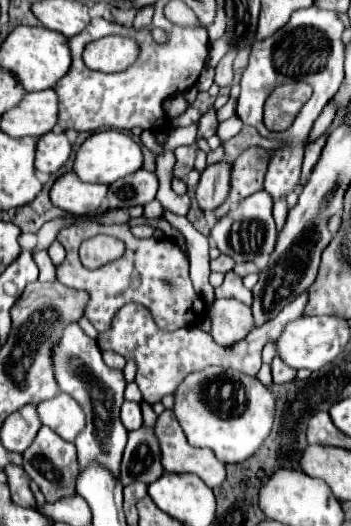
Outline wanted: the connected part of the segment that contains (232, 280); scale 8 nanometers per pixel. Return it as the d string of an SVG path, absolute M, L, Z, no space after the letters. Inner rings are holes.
M235 272L225 274L225 282L219 288L215 288L215 298L237 298L247 306L251 306L251 302L253 302L251 290L247 290L243 286L241 278Z

